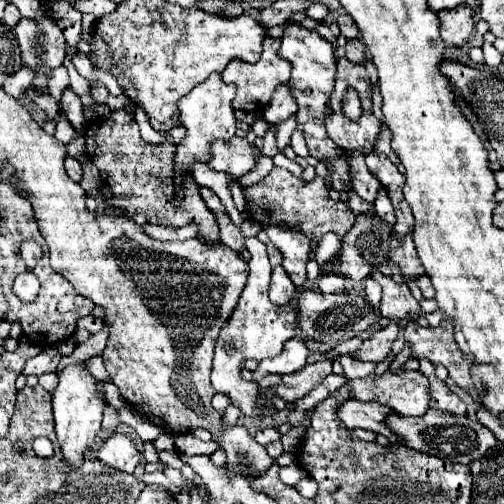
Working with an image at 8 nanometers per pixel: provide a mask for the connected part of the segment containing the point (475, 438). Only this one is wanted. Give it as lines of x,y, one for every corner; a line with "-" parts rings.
429,410
425,416
411,418
411,416
401,416
397,412
391,412
387,416
387,426
395,436
401,438
401,442
417,452
425,452
437,458
447,458
457,464
471,464
473,460
481,458
487,448
499,448
501,442
493,436
489,428
485,428
481,422
473,422
467,416
455,416
447,414
441,410

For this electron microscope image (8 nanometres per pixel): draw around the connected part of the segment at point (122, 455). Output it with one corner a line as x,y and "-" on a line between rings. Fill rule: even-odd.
113,434
105,440
105,444
97,450
97,458
105,464
111,466
115,470
133,474
133,470
137,468
141,454
135,448
135,444
131,442
131,438
123,436
123,434

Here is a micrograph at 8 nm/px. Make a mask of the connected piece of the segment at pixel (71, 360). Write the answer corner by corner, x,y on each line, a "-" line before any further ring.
105,324
97,334
93,334
87,342
79,344
69,356
63,356
61,358
57,371
61,371
65,366
69,364
77,364
77,362
83,362
91,356
97,356
103,352
105,348
105,342
107,342
107,336
109,336
109,324

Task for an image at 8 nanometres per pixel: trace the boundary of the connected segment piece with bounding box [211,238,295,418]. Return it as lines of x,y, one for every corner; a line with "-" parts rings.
247,238
245,248
251,252
249,278
247,278
247,284
243,288
243,294
241,294
231,318
225,322
225,326
221,328
221,334
217,338
211,384
217,392
227,394
231,398
233,406
237,406
245,416
259,418
265,412
265,408
261,406
259,384
245,382
241,378
241,362
247,359
261,362
261,360
279,355
285,342
295,336
295,308
291,304
275,306
275,304
271,304
271,300
267,296
271,266
269,266
265,244
259,238

